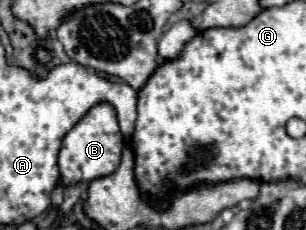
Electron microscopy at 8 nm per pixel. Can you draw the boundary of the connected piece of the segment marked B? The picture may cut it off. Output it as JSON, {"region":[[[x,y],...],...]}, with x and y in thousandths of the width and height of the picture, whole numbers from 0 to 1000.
{"region":[[[317,452],[297,470],[271,522],[206,600],[206,643],[193,670],[193,739],[199,739],[199,800],[232,809],[252,791],[297,791],[337,765],[356,765],[389,730],[402,652],[402,591],[389,574],[382,504],[369,461]]]}

